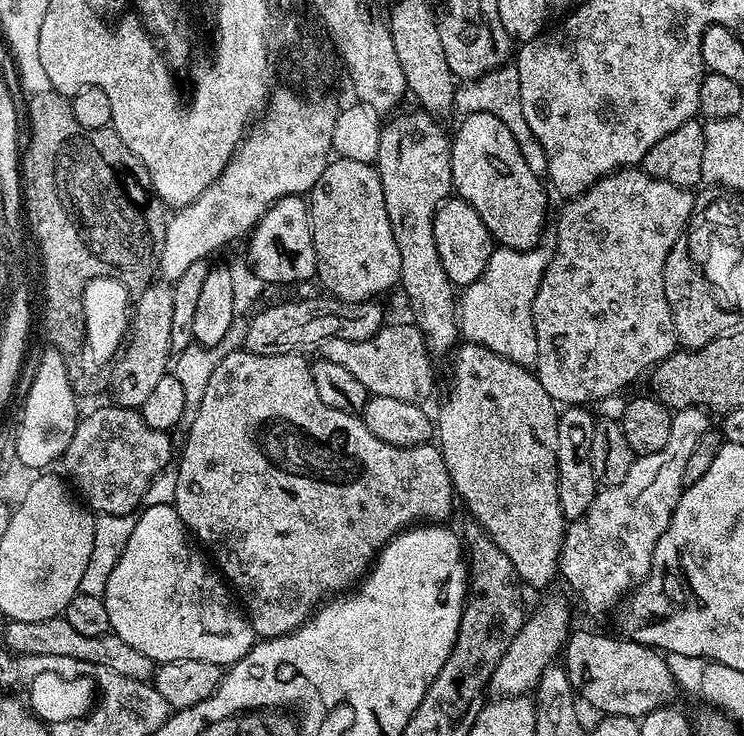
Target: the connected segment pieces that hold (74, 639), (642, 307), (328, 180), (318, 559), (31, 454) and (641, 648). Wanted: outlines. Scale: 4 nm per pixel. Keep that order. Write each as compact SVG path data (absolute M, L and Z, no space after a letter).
M63 615L55 616L42 622L18 622L8 620L4 628L3 647L17 656L57 656L58 658L74 658L82 662L90 662L98 666L106 666L106 670L115 670L117 674L126 674L126 678L134 678L145 682L154 676L154 662L142 654L142 650L134 650L127 642L122 642L115 634L91 636L74 630Z
M629 166L590 185L580 195L576 208L559 209L556 249L551 249L548 268L532 303L532 321L538 338L534 371L557 405L588 406L591 400L604 400L677 351L674 318L670 318L662 270L670 246L682 239L689 227L692 195L689 189L654 178L643 167Z
M329 159L326 170L322 170L322 178L312 187L310 193L310 207L308 217L312 219L312 237L314 238L314 250L316 251L316 276L326 287L331 295L338 300L349 300L355 304L372 302L383 294L387 288L396 288L400 279L400 259L398 258L398 242L394 242L394 230L390 230L390 214L386 214L386 198L382 198L382 182L376 173L375 167L366 162L354 162L353 160Z
M247 350L228 352L223 356L218 366L214 366L214 374L210 374L210 382L206 385L206 394L202 394L202 402L194 409L193 416L196 417L188 428L188 441L185 442L181 452L179 449L178 463L174 468L176 513L182 518L184 527L189 533L210 553L220 575L234 589L243 611L252 624L253 632L260 638L284 636L295 628L299 628L313 612L319 609L325 598L333 594L343 594L353 586L359 585L373 563L374 557L395 536L405 528L419 525L421 522L447 521L444 519L452 512L452 500L454 504L450 474L435 443L429 442L403 448L390 446L390 442L382 442L374 438L374 434L370 434L370 430L359 415L334 410L326 406L322 398L318 398L318 386L314 386L312 365L304 359L303 355L294 352L267 356Z
M59 353L53 358L41 357L36 367L31 389L23 399L22 424L24 428L16 432L16 460L34 472L44 470L54 460L59 461L70 444L78 423L76 416L76 393L72 389L65 361Z
M573 631L569 635L562 653L562 667L568 671L579 699L606 716L639 714L643 717L661 704L673 703L676 680L664 661L667 659L655 648L629 638L619 639L600 632Z

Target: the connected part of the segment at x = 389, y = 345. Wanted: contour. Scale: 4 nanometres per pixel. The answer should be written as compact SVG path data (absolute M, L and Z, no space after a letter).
M385 323L370 338L360 342L346 342L346 338L326 338L318 346L318 356L321 360L329 360L350 370L368 393L386 398L399 398L402 402L423 405L424 400L432 396L432 387L436 380L427 372L433 359L427 350L422 333L415 323L392 324Z

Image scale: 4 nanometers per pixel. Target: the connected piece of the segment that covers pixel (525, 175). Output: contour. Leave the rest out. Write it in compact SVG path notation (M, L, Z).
M470 112L463 117L464 120L456 128L455 134L451 137L452 142L452 187L454 189L455 195L466 201L474 211L478 214L478 218L482 218L482 222L486 226L486 230L492 235L493 241L497 245L513 248L519 252L525 252L527 248L535 248L541 243L540 235L544 232L544 219L548 216L548 196L544 193L545 181L539 180L536 177L536 172L534 169L528 165L529 157L526 155L525 149L521 148L518 142L514 142L514 134L510 134L510 130L506 130L506 126L498 118L494 118L494 114L486 114L485 112Z

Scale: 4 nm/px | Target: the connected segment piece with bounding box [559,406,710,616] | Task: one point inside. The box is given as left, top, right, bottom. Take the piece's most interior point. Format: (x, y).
(606, 552)

